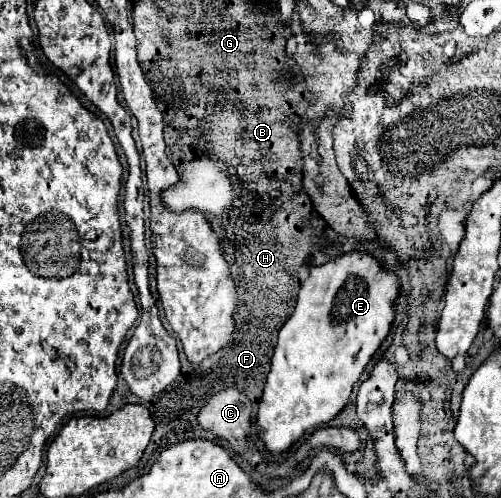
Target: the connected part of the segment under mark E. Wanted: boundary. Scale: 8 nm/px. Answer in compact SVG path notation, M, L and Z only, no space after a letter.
M347 253L325 265L313 267L307 281L299 289L293 315L279 331L277 347L271 359L271 371L257 409L257 427L265 449L271 455L289 451L309 429L329 425L347 405L353 385L359 381L365 365L387 337L393 321L393 301L399 295L399 281L393 273L379 267L367 253Z

